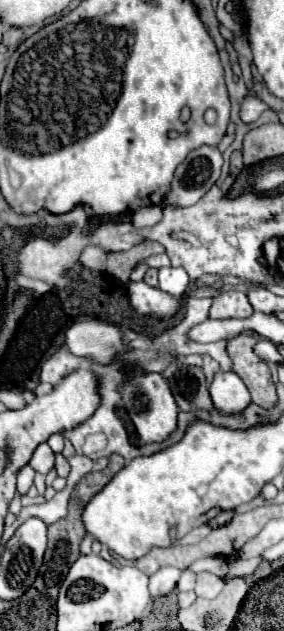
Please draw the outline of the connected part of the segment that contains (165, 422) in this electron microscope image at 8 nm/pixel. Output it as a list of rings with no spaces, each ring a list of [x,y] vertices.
[[[132,374],[132,378],[126,382],[126,388],[122,388],[122,396],[124,396],[124,406],[128,410],[128,416],[136,426],[136,432],[146,444],[164,442],[170,438],[172,432],[176,432],[178,406],[166,380],[160,374],[144,374],[144,376]]]

